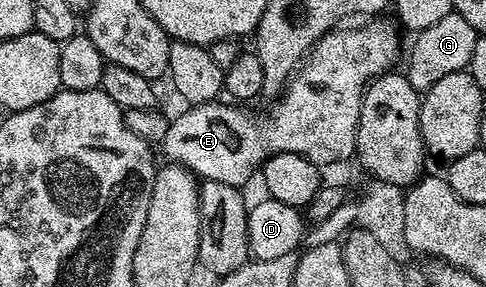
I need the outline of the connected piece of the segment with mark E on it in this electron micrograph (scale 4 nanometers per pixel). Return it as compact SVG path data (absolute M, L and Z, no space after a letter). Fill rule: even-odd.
M370 18L362 24L359 28L346 28L350 26L339 26L334 29L334 31L329 32L321 36L319 40L316 41L314 47L306 53L305 60L302 61L297 72L290 77L280 99L277 101L278 104L270 112L270 117L266 116L253 116L250 112L245 112L245 107L235 106L233 103L225 102L215 102L212 104L195 104L193 106L187 107L185 110L187 112L182 112L178 117L173 117L170 120L170 125L168 130L164 134L164 138L160 141L160 148L162 152L166 155L165 159L171 164L178 164L181 168L186 168L189 172L193 172L195 177L201 178L202 180L211 180L212 182L228 182L228 186L233 188L242 188L246 186L246 183L250 180L250 175L255 175L256 169L265 164L269 156L275 156L281 152L291 152L292 154L300 154L304 158L311 160L313 164L319 166L325 166L325 164L334 164L337 160L346 160L355 155L356 145L358 142L358 119L360 118L360 106L362 105L362 96L366 93L366 87L370 85L370 81L374 79L375 76L383 76L386 72L391 71L395 67L394 64L398 60L398 32L394 29L396 27L395 21L382 20L386 18Z

